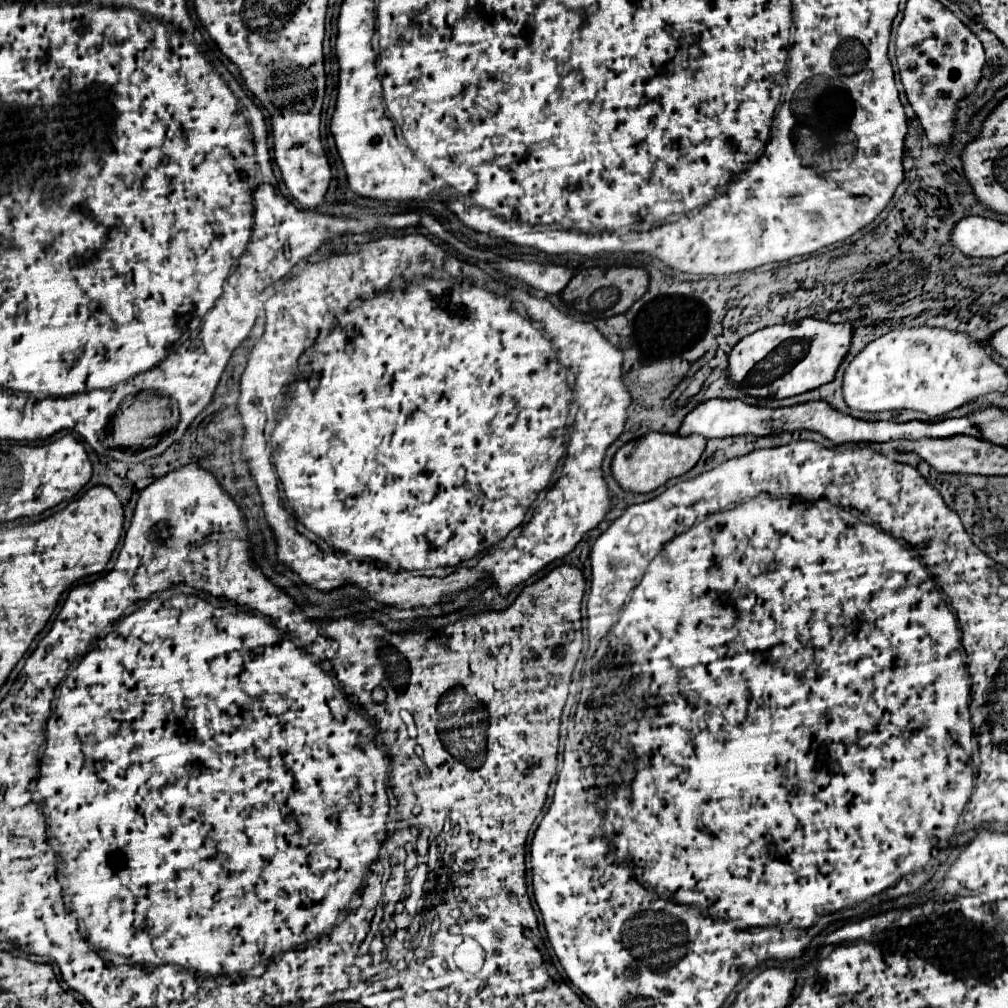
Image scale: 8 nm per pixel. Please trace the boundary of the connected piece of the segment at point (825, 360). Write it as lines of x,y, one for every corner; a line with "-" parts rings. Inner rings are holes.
814,318
756,330
754,334
742,338
732,348
732,352
728,356
726,378
730,384
738,386
752,398
790,398
790,396
798,396
802,392
814,390
834,378
838,364
842,362
844,354
848,352
852,330
854,328
850,324
830,324
830,322
822,322
822,320
814,320

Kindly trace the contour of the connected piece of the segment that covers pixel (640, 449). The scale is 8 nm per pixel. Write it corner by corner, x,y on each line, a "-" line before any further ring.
648,432
646,436
626,442
622,448
618,448
618,452
612,458
612,476
624,490
646,494
646,492
660,488
670,478
682,476
688,470
692,470
704,452
704,446
706,446
706,438
702,436
682,438
676,434

